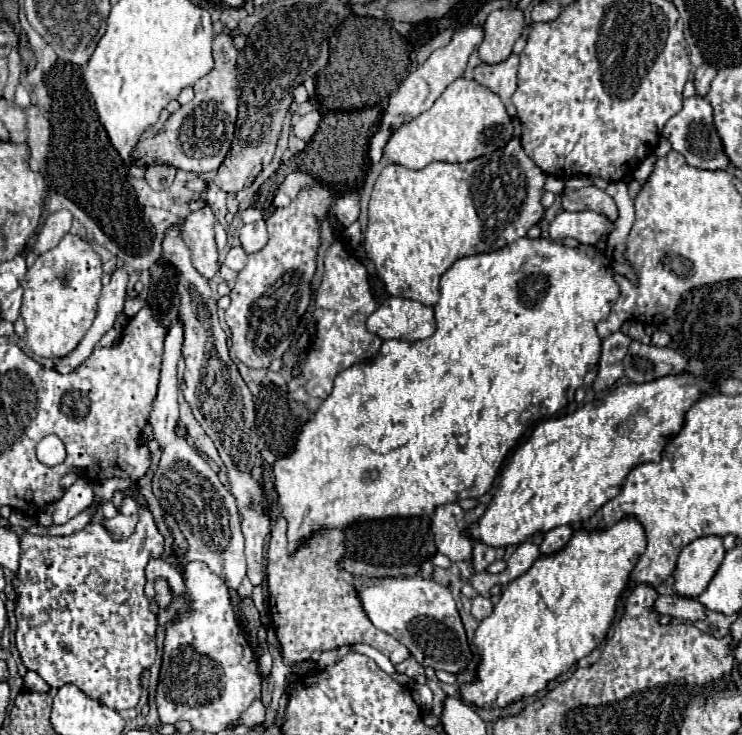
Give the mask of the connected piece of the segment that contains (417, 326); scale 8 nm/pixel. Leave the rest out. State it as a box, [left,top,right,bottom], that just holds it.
[366,297,434,341]

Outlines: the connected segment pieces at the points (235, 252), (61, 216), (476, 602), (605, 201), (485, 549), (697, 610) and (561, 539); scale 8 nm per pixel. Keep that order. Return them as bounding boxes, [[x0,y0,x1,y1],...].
[[224,247,248,271],[34,209,72,253],[472,595,492,621],[562,187,618,219],[472,543,504,573],[652,595,704,621],[540,525,572,555]]

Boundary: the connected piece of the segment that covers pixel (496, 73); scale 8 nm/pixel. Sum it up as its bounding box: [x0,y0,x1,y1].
[474,53,518,117]

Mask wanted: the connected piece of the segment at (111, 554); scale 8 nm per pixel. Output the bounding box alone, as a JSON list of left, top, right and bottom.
[12,507,164,711]

